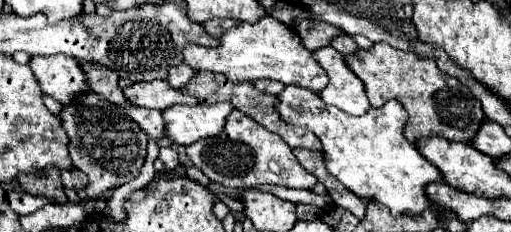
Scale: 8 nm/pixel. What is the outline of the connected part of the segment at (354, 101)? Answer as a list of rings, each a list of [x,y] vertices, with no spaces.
[[[327,45],[313,51],[313,57],[329,77],[327,87],[319,91],[319,97],[327,105],[339,107],[349,115],[363,115],[371,105],[365,95],[363,83],[347,67],[347,63],[343,61],[343,55],[335,51],[331,45]]]

